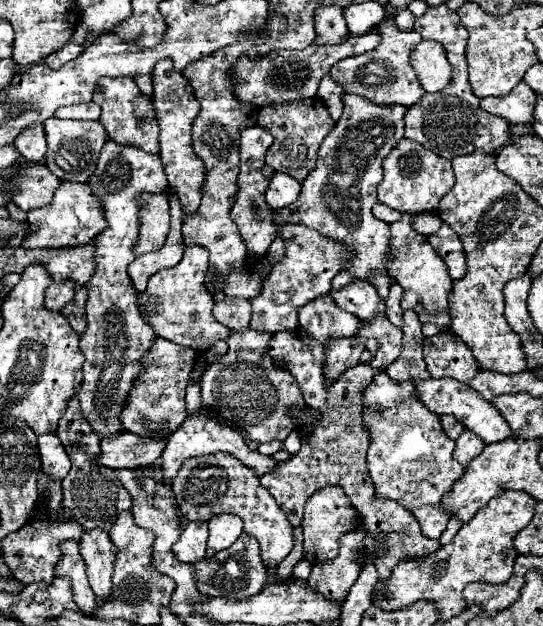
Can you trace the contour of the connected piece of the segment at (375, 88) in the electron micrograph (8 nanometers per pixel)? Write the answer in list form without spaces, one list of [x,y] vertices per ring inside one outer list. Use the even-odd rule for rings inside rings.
[[[382,21],[382,25],[384,25],[382,45],[378,45],[374,51],[368,51],[364,55],[338,61],[330,69],[330,75],[338,85],[344,87],[346,93],[366,97],[368,101],[374,101],[376,105],[412,107],[426,93],[410,65],[410,55],[416,49],[416,45],[422,41],[422,37],[416,31],[400,31],[394,21]]]

